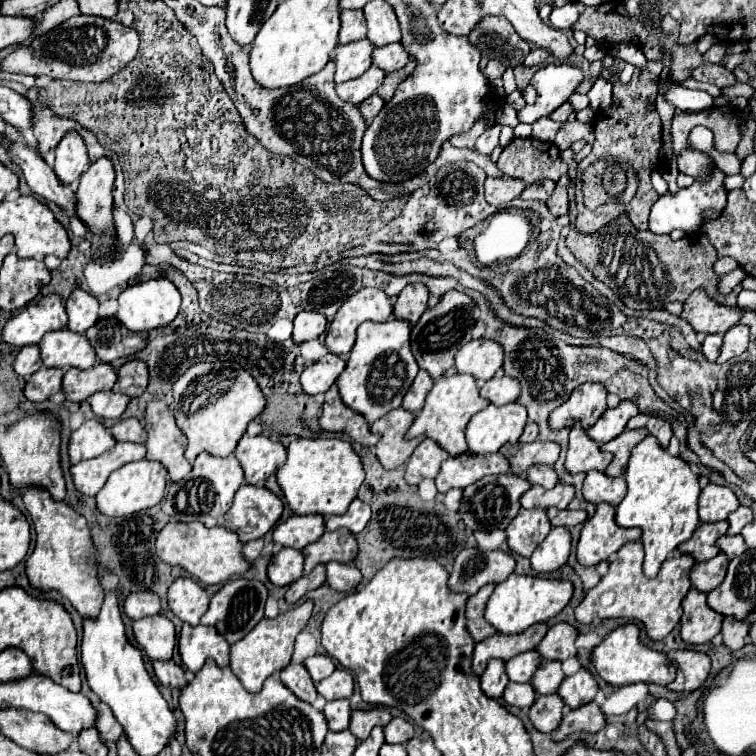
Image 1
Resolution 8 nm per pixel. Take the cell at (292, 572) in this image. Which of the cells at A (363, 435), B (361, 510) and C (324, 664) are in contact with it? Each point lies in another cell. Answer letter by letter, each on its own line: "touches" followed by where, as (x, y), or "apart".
A: apart
B: apart
C: apart

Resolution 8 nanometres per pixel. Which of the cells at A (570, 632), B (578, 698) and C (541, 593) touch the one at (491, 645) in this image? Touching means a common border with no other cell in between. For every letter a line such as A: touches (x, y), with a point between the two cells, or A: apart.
A: touches (543, 638)
B: apart
C: touches (522, 631)

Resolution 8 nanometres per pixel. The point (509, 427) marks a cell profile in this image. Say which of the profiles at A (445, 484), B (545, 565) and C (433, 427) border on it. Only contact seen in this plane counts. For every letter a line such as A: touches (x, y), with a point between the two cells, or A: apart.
A: touches (482, 454)
B: apart
C: touches (468, 423)

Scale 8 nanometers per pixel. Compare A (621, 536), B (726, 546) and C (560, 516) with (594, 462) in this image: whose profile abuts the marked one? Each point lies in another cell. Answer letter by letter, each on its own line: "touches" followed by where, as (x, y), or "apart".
A: apart
B: apart
C: apart

